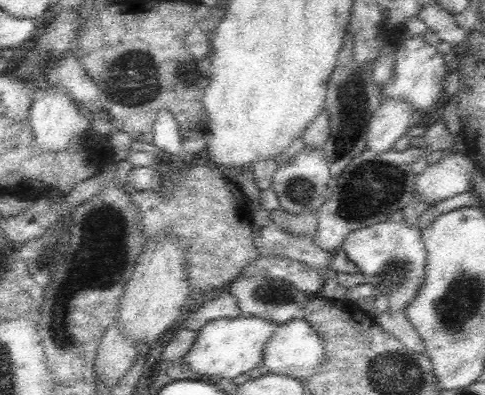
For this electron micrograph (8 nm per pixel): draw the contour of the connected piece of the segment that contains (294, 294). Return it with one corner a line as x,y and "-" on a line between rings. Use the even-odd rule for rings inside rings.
256,272
252,277
239,275
231,286
230,292
233,298
237,300
237,306
241,310
241,314
255,315
263,319
271,320
276,324
287,323
295,317
295,311
301,309
305,305
306,294
297,288
290,287
284,280
270,279
260,272

